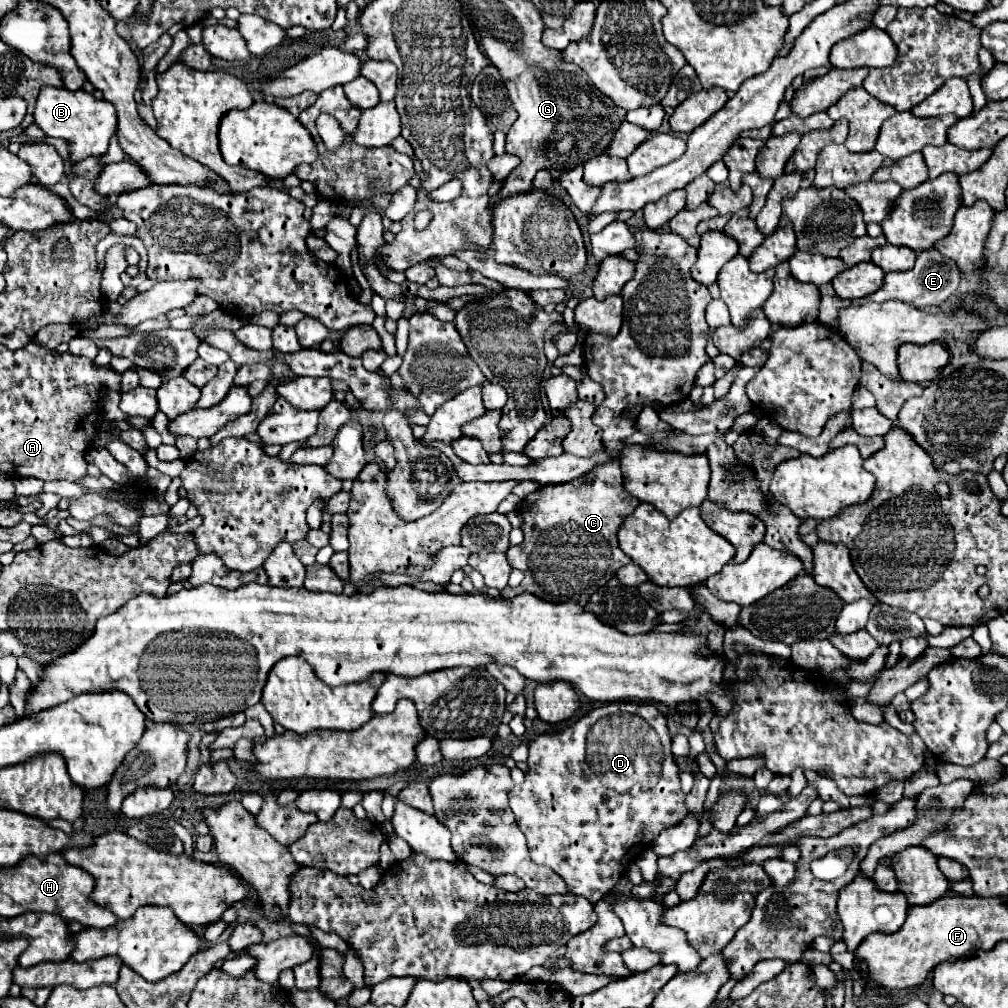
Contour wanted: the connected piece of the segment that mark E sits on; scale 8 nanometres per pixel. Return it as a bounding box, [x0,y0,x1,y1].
[853,248,961,309]

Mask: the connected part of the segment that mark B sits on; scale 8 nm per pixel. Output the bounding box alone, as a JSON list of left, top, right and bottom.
[33,86,117,162]

